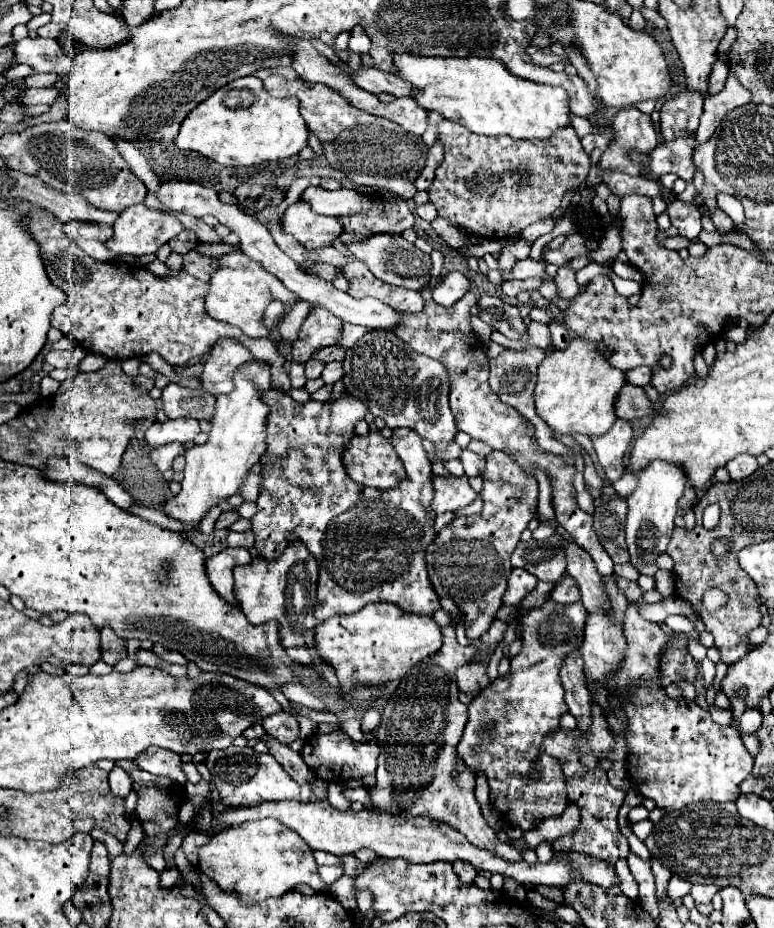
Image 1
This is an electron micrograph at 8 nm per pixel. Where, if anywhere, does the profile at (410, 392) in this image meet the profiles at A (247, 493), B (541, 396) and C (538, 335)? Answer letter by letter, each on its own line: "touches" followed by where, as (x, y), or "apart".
A: apart
B: apart
C: apart

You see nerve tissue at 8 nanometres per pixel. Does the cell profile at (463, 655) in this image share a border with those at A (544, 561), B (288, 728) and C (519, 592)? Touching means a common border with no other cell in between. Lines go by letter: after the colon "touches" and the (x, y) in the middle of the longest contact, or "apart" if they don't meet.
A: apart
B: apart
C: apart

